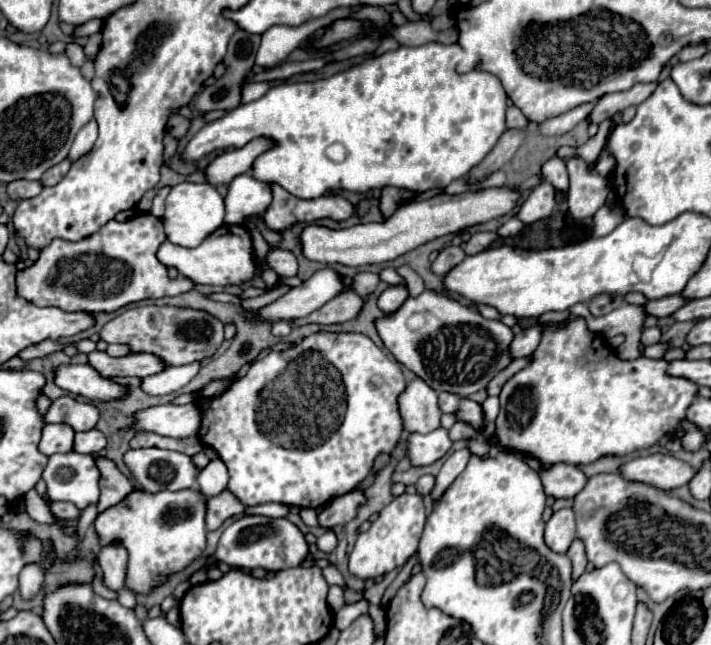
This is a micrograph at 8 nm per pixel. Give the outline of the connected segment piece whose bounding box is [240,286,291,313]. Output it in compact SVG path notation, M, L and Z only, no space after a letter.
M283 286L278 289L274 289L273 291L265 292L258 297L245 299L240 304L240 307L242 310L246 310L248 313L253 313L259 308L264 307L265 305L277 300L279 297L287 293L289 289L291 289L291 287Z

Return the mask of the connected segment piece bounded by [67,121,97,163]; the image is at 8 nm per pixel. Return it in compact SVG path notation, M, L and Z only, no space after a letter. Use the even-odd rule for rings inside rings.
M89 121L89 123L77 133L77 137L75 137L73 145L71 145L71 151L69 151L69 155L67 155L67 159L73 163L75 159L87 155L87 151L91 151L91 147L93 147L95 139L97 139L97 123L95 123L95 121Z

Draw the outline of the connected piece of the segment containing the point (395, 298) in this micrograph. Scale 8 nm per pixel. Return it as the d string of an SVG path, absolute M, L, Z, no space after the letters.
M387 287L381 295L379 295L379 309L385 313L385 315L391 315L395 313L407 299L407 291L403 287Z

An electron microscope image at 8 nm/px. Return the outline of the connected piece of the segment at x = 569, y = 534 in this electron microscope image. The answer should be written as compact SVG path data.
M571 507L555 511L545 527L547 547L551 547L555 553L565 553L573 541L575 541L575 517Z

